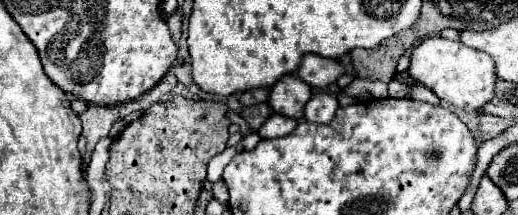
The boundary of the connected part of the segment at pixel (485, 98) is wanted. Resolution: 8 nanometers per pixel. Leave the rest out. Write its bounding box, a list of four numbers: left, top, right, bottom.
[410,36,498,112]

